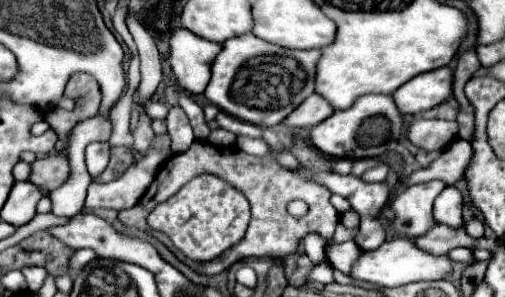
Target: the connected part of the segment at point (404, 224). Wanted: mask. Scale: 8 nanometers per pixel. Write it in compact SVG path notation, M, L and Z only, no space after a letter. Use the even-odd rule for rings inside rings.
M429 181L407 187L405 191L393 195L391 211L393 219L389 219L389 227L399 237L419 239L429 233L435 225L433 219L433 201L445 189L443 181Z

